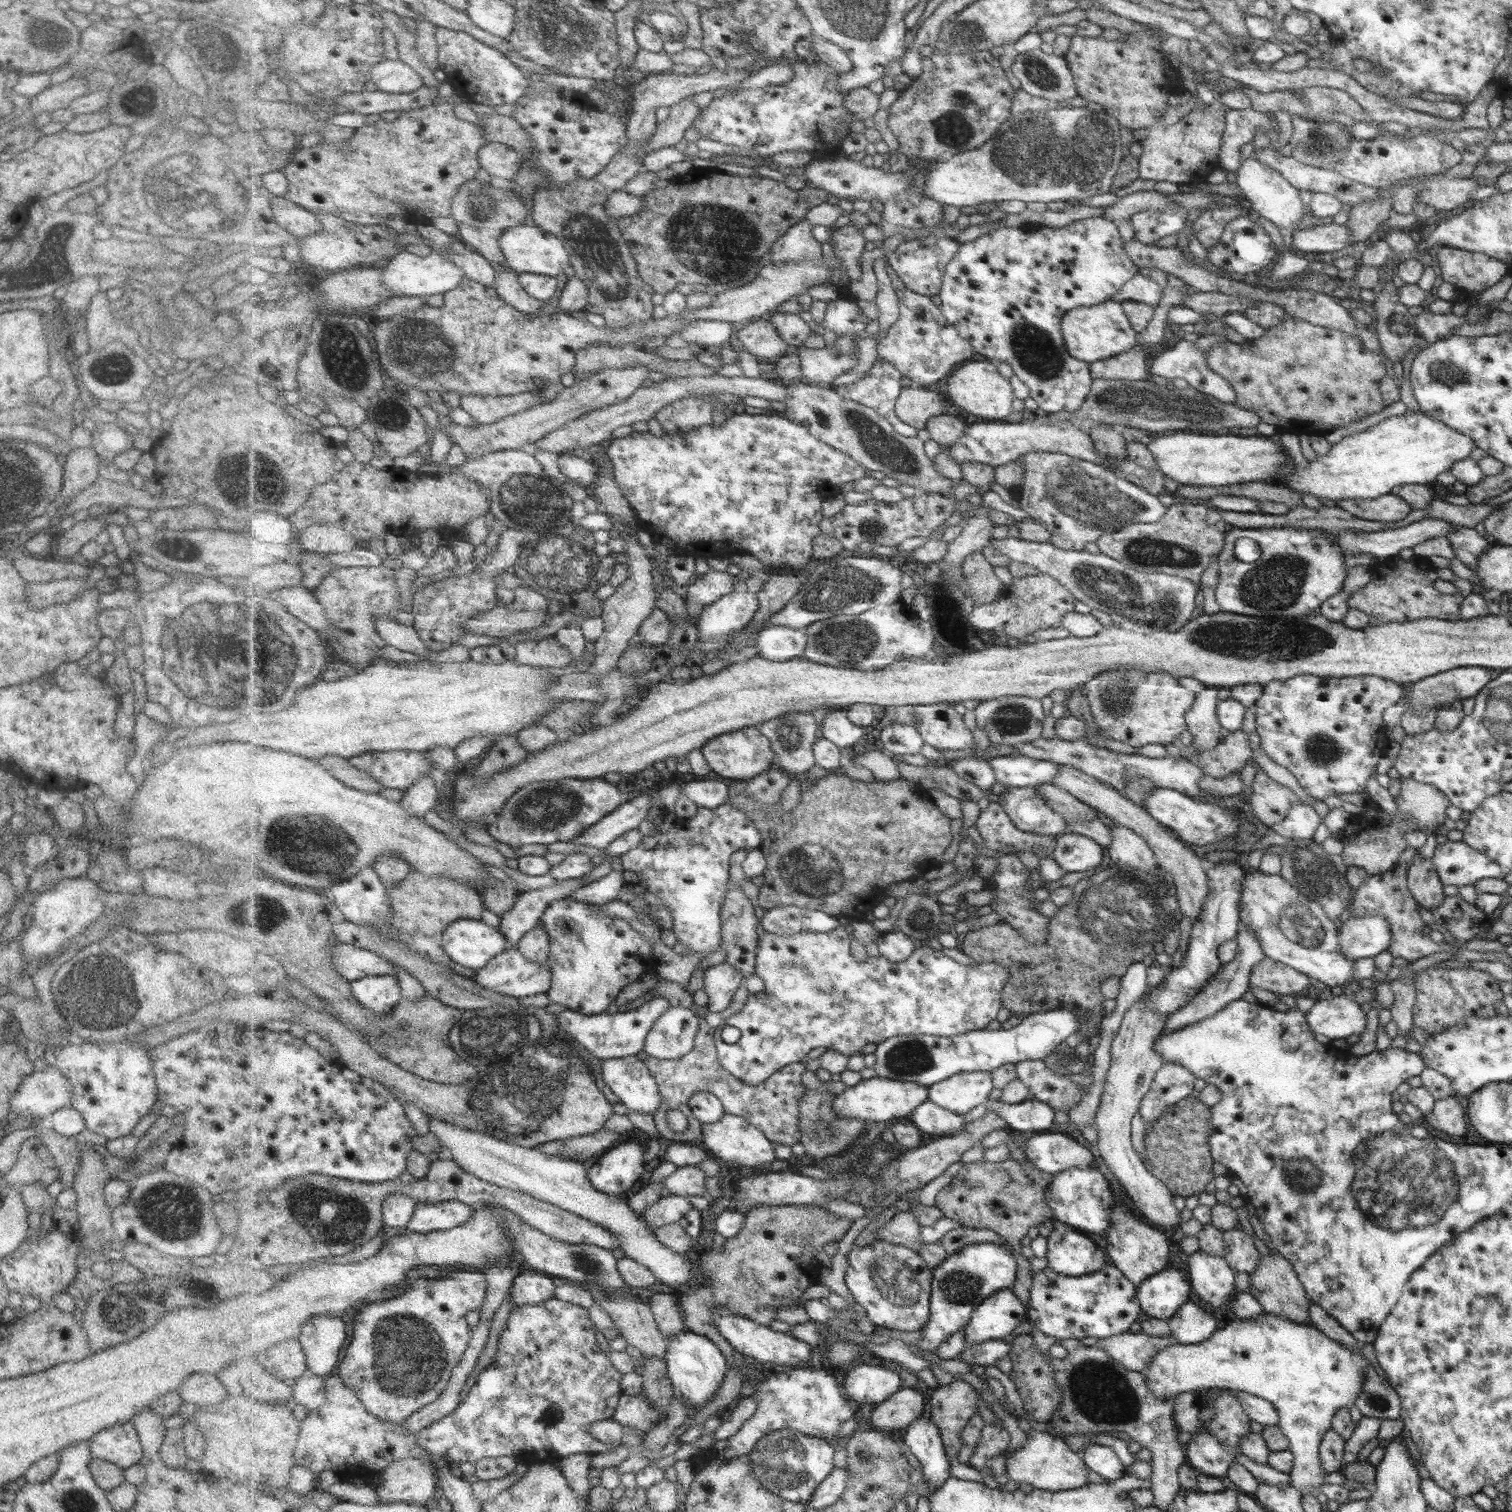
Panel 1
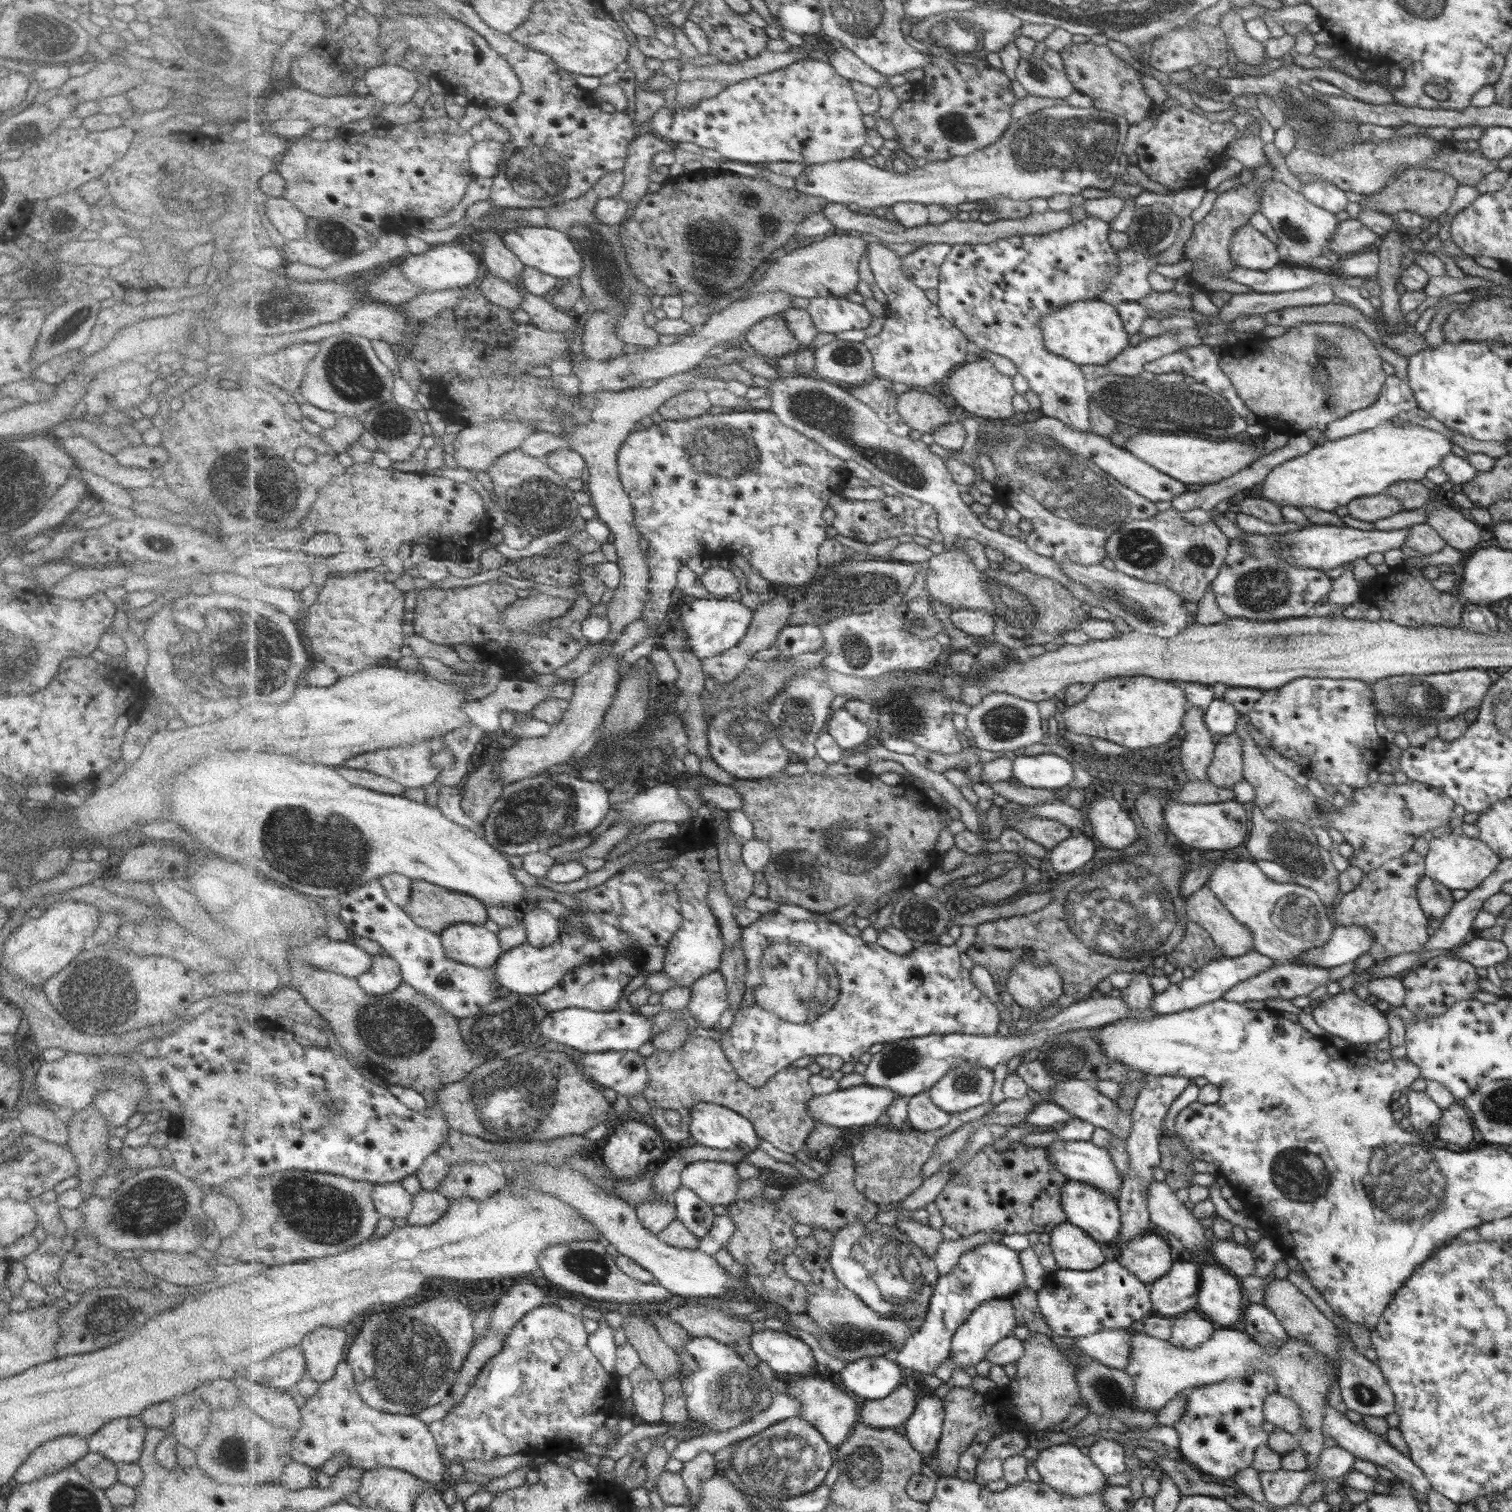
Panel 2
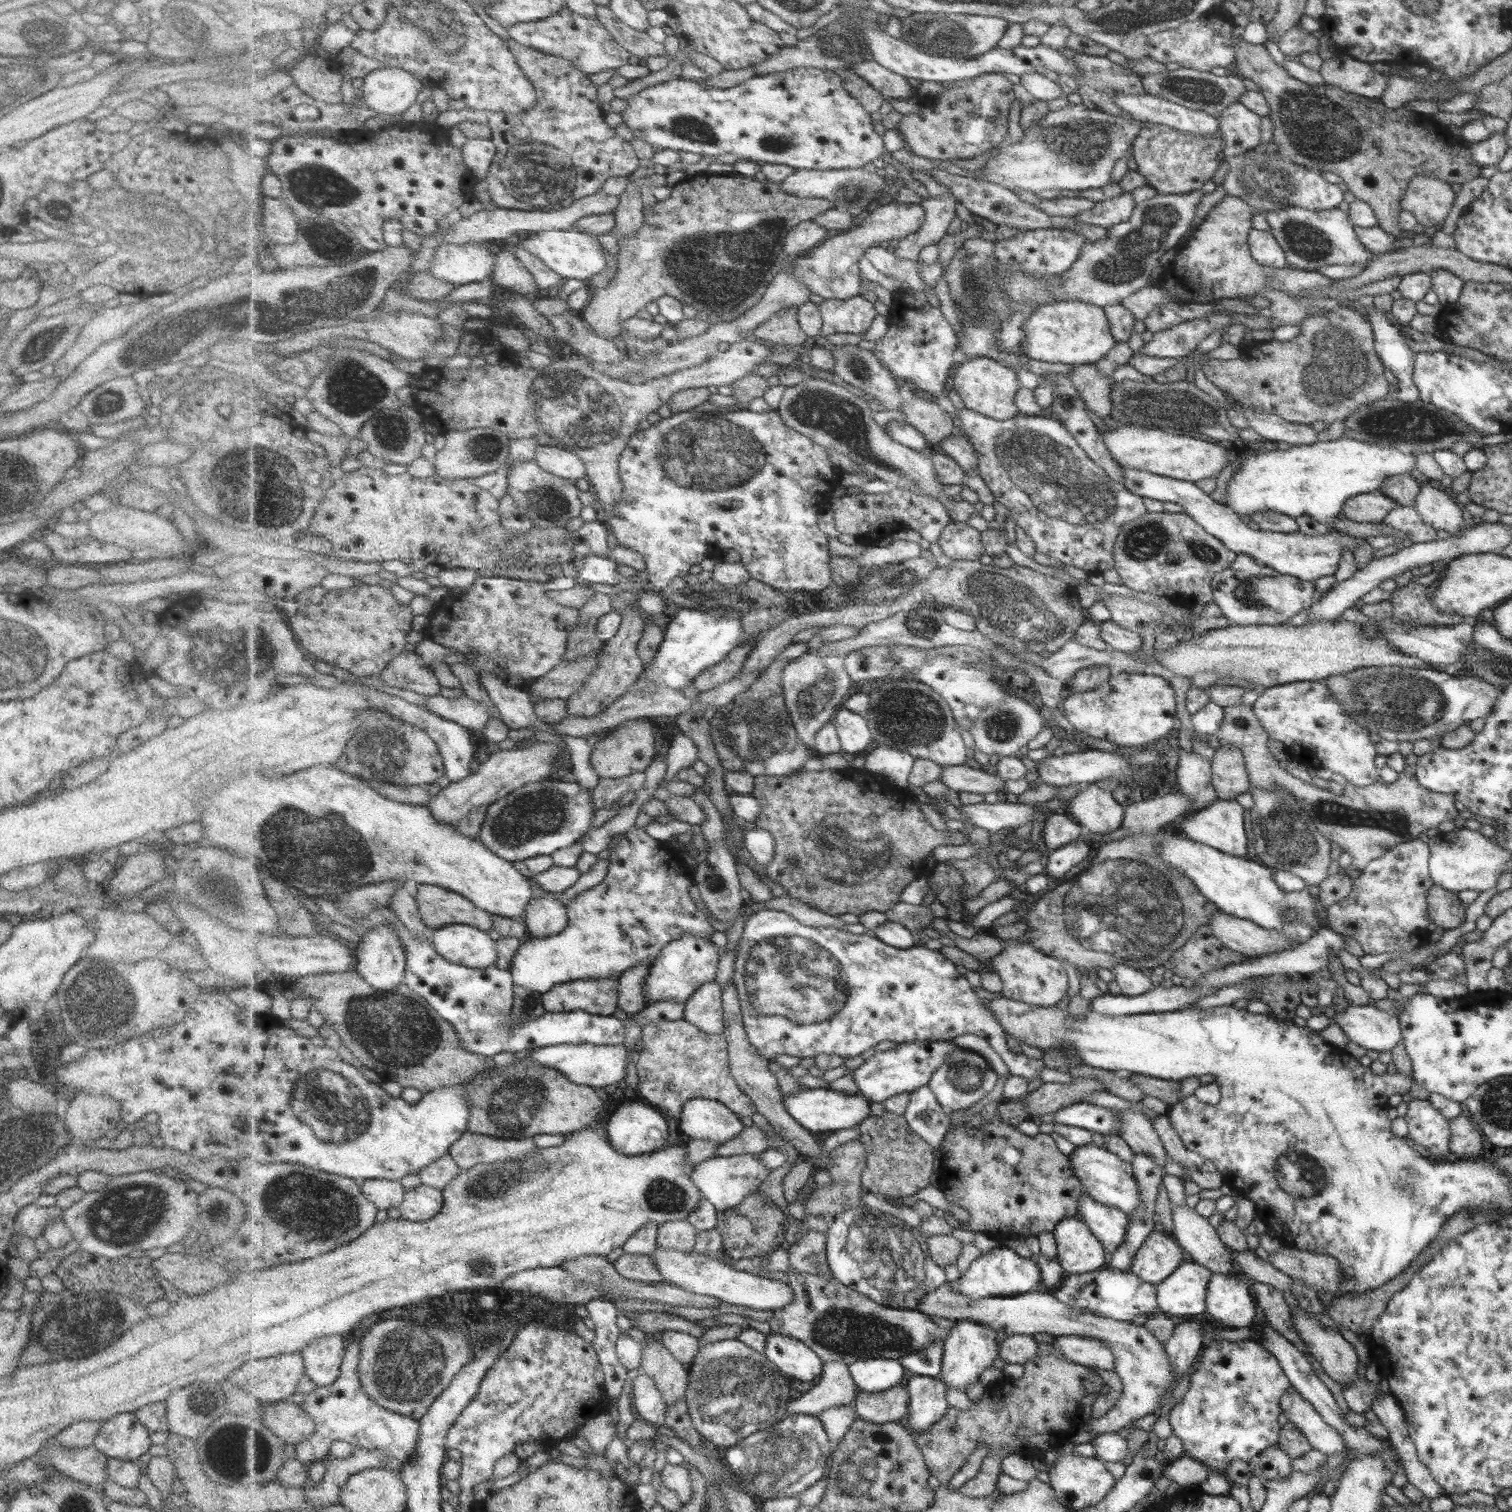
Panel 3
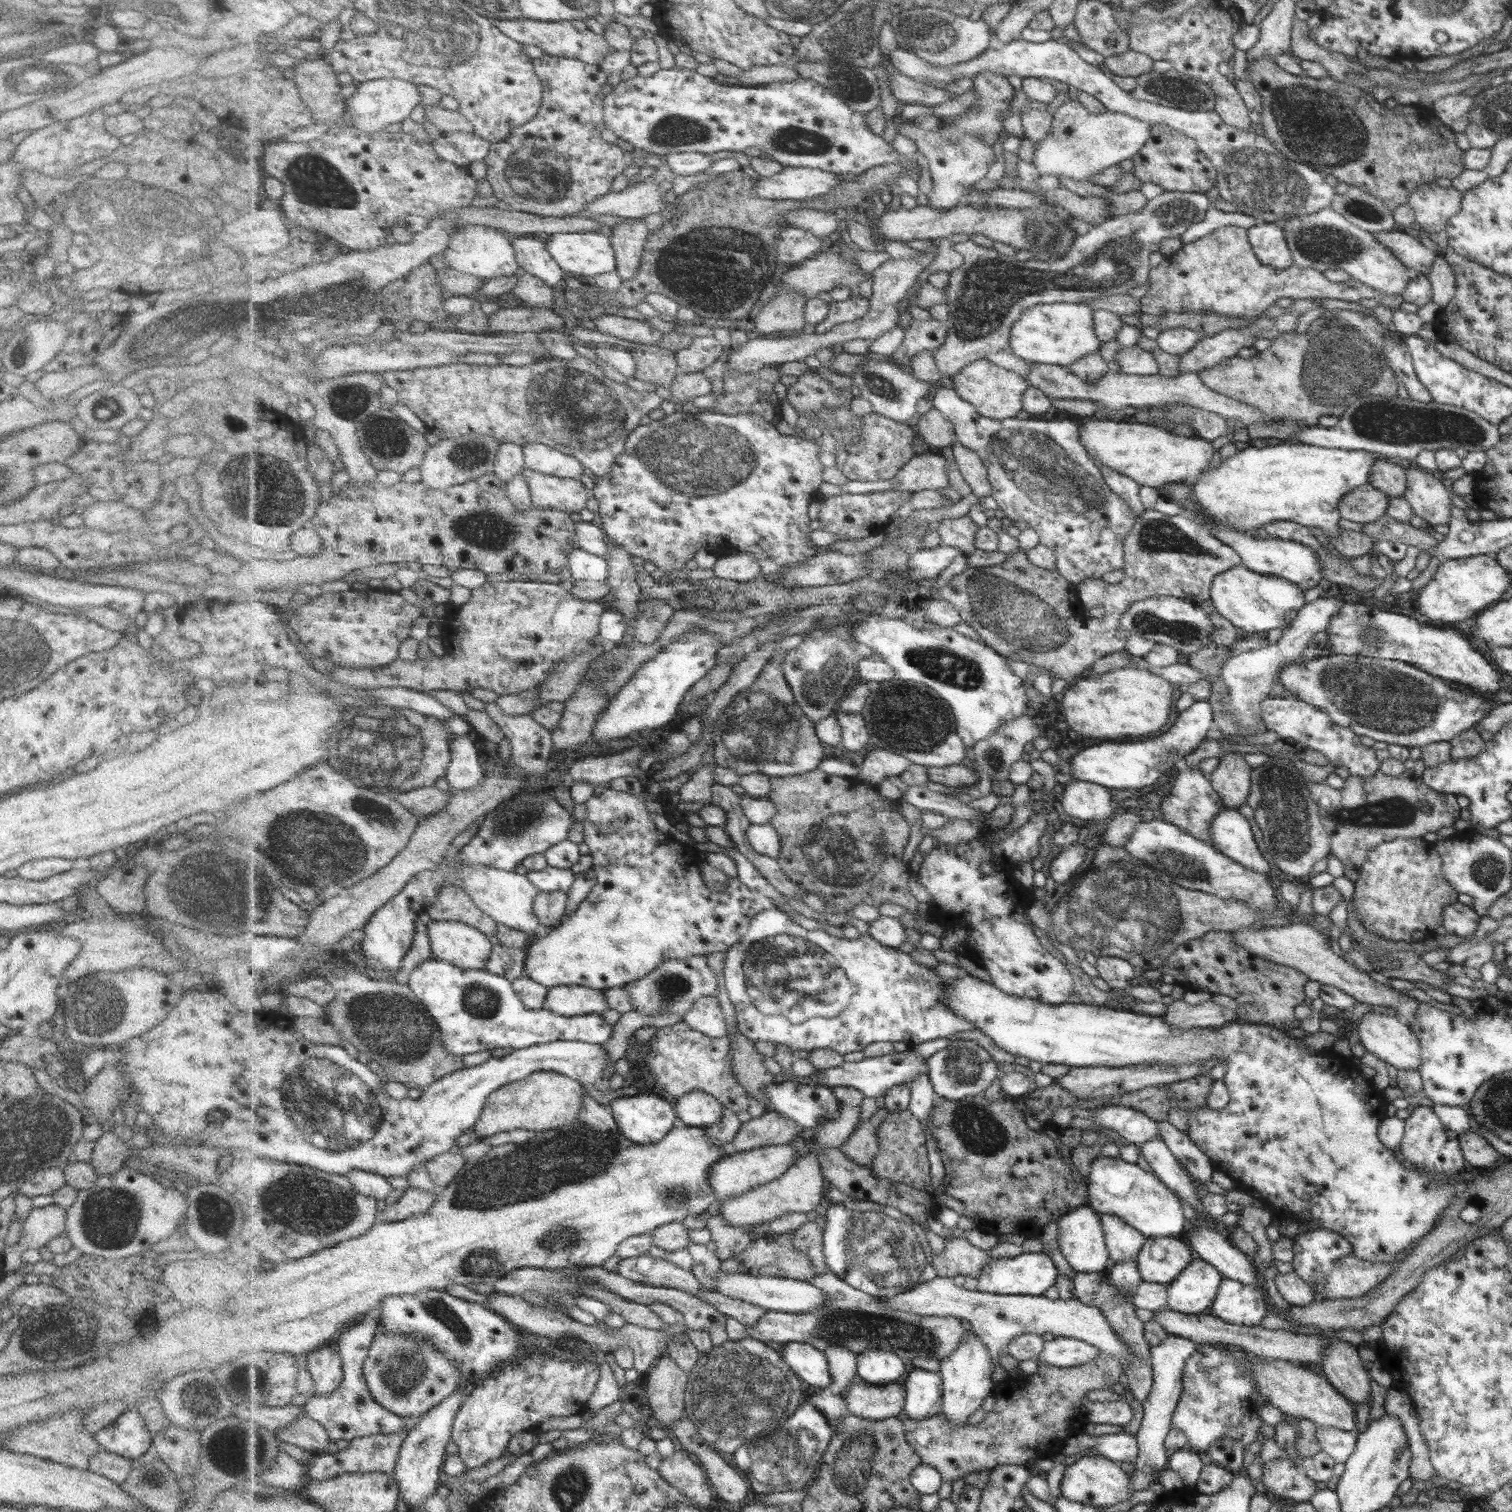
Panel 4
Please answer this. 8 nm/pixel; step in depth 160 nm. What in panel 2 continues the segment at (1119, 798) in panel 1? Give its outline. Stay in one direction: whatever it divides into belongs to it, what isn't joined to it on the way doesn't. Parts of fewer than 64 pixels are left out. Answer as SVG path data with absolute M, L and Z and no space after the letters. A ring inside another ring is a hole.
M1202 886L1185 901L1189 920L1211 934L1222 956L1234 958L1254 950L1252 933L1235 919L1210 887Z

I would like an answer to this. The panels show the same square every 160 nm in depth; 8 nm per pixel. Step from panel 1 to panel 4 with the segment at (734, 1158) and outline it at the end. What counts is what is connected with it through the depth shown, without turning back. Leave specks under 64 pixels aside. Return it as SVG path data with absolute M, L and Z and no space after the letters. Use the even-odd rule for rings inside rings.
M695 1090L680 1097L676 1108L680 1121L696 1128L709 1128L722 1122L726 1112L723 1102L706 1090Z

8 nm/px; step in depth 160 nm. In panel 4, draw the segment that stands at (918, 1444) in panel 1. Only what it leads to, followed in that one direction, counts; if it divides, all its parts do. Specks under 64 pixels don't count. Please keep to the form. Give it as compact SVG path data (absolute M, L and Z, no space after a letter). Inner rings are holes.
M916 1368L909 1374L905 1416L926 1420L943 1412L945 1382L940 1371Z

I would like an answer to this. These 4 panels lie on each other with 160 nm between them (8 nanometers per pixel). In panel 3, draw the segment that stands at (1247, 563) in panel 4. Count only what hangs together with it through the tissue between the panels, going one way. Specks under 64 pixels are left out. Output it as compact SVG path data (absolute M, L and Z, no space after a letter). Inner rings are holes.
M1121 467L1121 483L1129 491L1140 495L1142 498L1152 498L1160 502L1175 502L1182 505L1184 513L1193 519L1208 534L1214 535L1224 543L1228 550L1247 554L1255 558L1258 563L1268 568L1279 571L1280 574L1290 575L1304 581L1316 581L1322 576L1332 576L1338 572L1339 561L1343 558L1344 550L1354 550L1358 538L1348 534L1322 534L1320 536L1307 536L1300 531L1296 534L1284 534L1271 531L1254 529L1249 526L1244 517L1236 514L1229 506L1214 501L1193 482L1168 478L1137 468Z

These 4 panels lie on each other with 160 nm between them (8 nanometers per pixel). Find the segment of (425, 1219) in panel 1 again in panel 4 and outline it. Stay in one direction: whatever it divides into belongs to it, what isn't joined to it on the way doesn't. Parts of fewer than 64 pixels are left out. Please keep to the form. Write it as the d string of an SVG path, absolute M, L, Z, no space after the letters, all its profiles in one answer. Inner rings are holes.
M410 1186L396 1204L387 1206L384 1212L379 1214L379 1222L402 1222L408 1218L426 1215L434 1208L438 1199L439 1195L435 1192Z

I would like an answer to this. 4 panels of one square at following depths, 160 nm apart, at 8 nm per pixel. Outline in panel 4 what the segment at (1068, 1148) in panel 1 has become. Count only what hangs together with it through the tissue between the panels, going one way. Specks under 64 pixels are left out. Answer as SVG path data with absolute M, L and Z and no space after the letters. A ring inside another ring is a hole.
M1100 1154L1092 1161L1086 1181L1088 1206L1102 1216L1115 1215L1147 1238L1176 1236L1184 1230L1184 1216L1178 1198L1162 1179L1154 1177L1153 1171L1142 1169L1141 1164L1128 1163L1120 1157L1106 1157Z

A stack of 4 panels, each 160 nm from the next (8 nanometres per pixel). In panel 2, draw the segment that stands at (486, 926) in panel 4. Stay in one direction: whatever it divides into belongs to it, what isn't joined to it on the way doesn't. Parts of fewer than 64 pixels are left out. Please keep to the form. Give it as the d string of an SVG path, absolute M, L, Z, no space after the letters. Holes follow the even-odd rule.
M414 881L412 890L411 901L405 906L406 912L410 914L418 926L430 929L432 932L443 934L458 923L484 925L491 919L487 904L468 893L450 890L425 881Z

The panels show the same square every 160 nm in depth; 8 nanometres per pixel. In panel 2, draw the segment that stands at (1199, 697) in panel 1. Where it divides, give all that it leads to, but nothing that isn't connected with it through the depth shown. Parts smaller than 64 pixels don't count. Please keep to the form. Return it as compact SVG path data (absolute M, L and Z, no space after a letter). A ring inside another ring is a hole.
M1192 707L1185 715L1184 728L1186 729L1186 736L1183 738L1181 749L1182 766L1190 781L1208 780L1208 766L1212 764L1213 755L1216 744L1214 744L1213 733L1206 728L1205 710L1202 707Z

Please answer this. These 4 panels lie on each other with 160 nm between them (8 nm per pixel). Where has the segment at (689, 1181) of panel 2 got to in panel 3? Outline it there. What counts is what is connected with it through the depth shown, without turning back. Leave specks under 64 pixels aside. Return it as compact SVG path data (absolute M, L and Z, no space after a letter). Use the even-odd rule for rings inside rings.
M742 1154L734 1155L730 1158L727 1156L714 1156L710 1160L697 1165L691 1177L694 1178L695 1183L703 1190L703 1195L708 1198L720 1212L742 1206L752 1193L760 1192L760 1186L766 1182L766 1178L770 1176L771 1171L772 1170L763 1163L763 1160L761 1160L761 1155Z

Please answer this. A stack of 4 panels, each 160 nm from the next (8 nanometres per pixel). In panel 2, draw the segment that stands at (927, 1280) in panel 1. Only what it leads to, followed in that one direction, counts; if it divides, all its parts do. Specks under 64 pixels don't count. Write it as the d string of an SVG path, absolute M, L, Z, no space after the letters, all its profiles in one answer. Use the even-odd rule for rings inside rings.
M876 1220L858 1222L835 1236L831 1264L843 1286L852 1290L882 1318L914 1320L928 1314L941 1274L932 1257L896 1224L882 1226Z

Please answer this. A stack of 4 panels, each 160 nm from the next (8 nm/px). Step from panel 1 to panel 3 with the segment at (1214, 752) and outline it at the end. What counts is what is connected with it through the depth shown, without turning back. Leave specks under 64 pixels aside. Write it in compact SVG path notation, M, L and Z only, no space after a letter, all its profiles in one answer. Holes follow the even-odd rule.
M1221 746L1211 760L1211 775L1220 800L1234 800L1251 790L1247 762L1243 752L1234 746Z

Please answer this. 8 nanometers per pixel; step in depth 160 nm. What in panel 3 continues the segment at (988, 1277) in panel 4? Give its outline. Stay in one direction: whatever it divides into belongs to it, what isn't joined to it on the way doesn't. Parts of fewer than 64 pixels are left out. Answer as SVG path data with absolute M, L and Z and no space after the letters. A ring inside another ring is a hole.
M1001 1246L984 1253L982 1257L972 1262L967 1272L962 1273L959 1280L952 1282L952 1290L972 1300L990 1297L1012 1297L1027 1294L1036 1290L1037 1286L1045 1283L1044 1270L1036 1258L1024 1258L1016 1250Z

